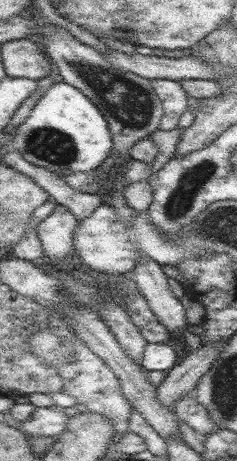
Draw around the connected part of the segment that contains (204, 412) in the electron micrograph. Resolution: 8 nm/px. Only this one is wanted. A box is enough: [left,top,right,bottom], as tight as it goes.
[173,388,220,438]

